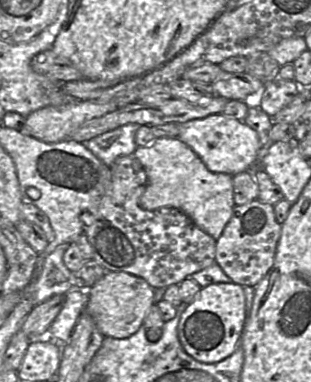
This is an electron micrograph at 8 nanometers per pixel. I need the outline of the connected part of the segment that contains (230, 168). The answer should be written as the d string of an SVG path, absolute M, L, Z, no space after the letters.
M212 114L202 119L179 123L178 138L187 144L202 160L208 170L232 176L250 170L264 151L257 132L244 121Z

